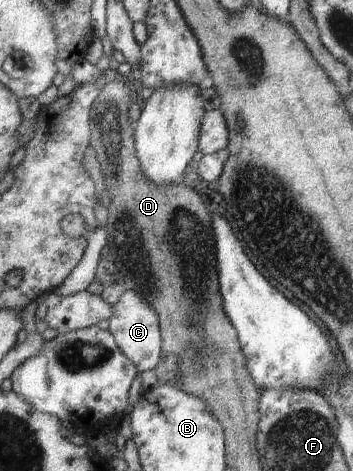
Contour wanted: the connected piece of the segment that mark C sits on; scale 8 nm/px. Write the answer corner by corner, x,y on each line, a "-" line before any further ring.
129,287
113,305
114,316
111,316
107,330
114,335
114,340
121,347
122,352
134,362
140,373
155,370
161,360
163,346
158,312
148,299
136,289

